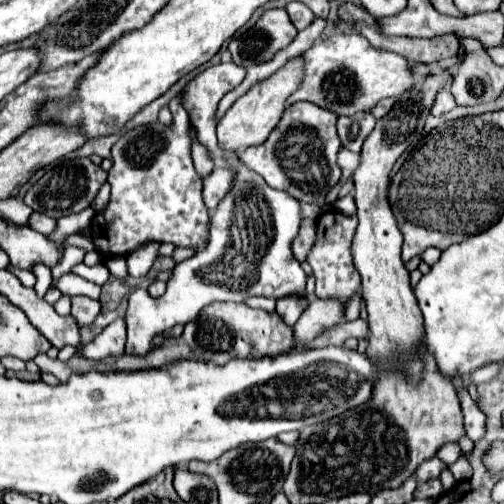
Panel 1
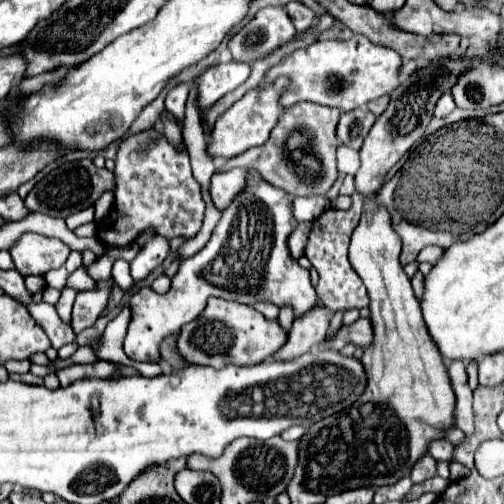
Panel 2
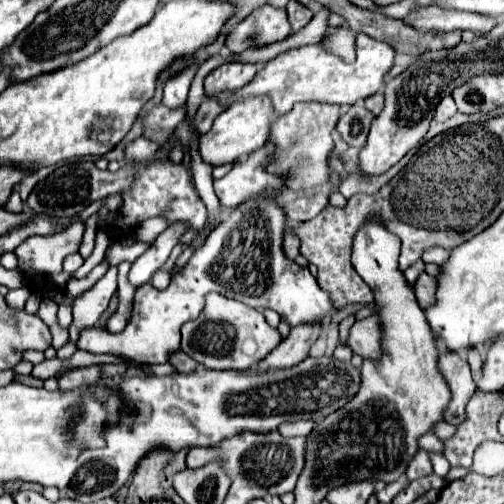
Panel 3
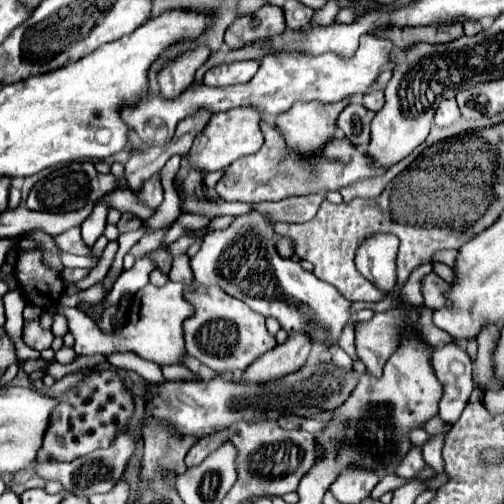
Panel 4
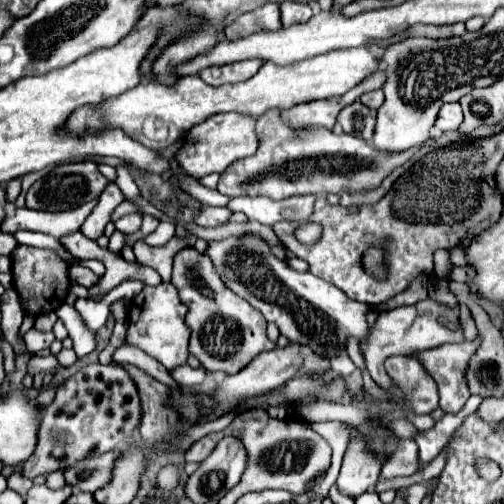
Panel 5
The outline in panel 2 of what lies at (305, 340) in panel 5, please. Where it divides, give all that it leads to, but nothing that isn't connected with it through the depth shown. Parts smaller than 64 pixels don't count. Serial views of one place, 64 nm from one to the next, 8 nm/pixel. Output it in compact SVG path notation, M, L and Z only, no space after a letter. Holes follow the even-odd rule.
M252 182L236 200L228 206L228 210L222 210L222 218L218 226L212 232L210 242L194 256L182 260L176 276L172 278L172 286L166 294L156 294L152 288L144 286L138 288L132 298L130 298L130 308L132 308L132 320L128 324L128 334L124 338L124 352L128 358L138 360L138 362L160 362L160 344L166 336L178 334L180 328L192 320L196 320L204 306L208 296L218 296L234 302L242 302L252 306L254 302L270 302L276 304L278 308L290 306L294 310L294 316L300 318L312 308L316 308L320 302L312 282L310 282L310 272L302 268L288 252L286 240L292 232L292 202L288 194L280 188L270 186L268 182Z

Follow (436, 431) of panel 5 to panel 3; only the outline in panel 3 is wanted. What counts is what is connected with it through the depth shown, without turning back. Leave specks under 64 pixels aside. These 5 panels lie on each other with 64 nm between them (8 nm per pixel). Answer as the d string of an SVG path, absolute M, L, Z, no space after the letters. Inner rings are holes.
M428 452L428 456L430 456L432 468L434 468L434 474L438 474L440 478L444 478L444 476L448 474L448 470L450 470L448 460L446 460L446 458L444 458L440 452Z

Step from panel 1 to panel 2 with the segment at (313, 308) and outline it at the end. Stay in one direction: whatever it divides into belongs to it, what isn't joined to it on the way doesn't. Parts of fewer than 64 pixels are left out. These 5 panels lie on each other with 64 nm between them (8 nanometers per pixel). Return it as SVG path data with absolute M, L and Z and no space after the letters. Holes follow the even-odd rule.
M324 306L308 312L308 316L300 318L300 320L294 320L294 326L288 334L288 342L272 358L276 362L290 362L290 360L306 354L310 350L310 346L314 346L316 342L322 342L326 338L328 322L330 322L330 312Z

